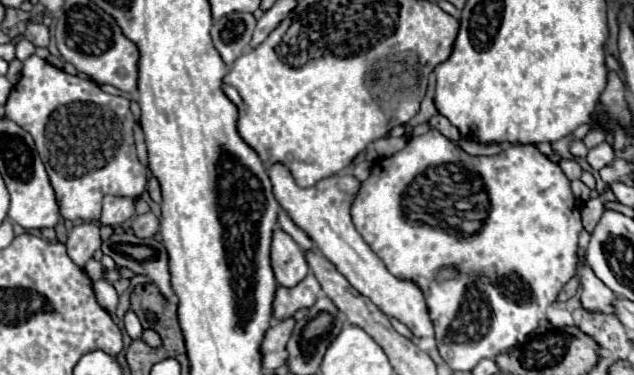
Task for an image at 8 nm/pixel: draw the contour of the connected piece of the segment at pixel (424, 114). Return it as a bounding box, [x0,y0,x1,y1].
[408,87,438,127]

